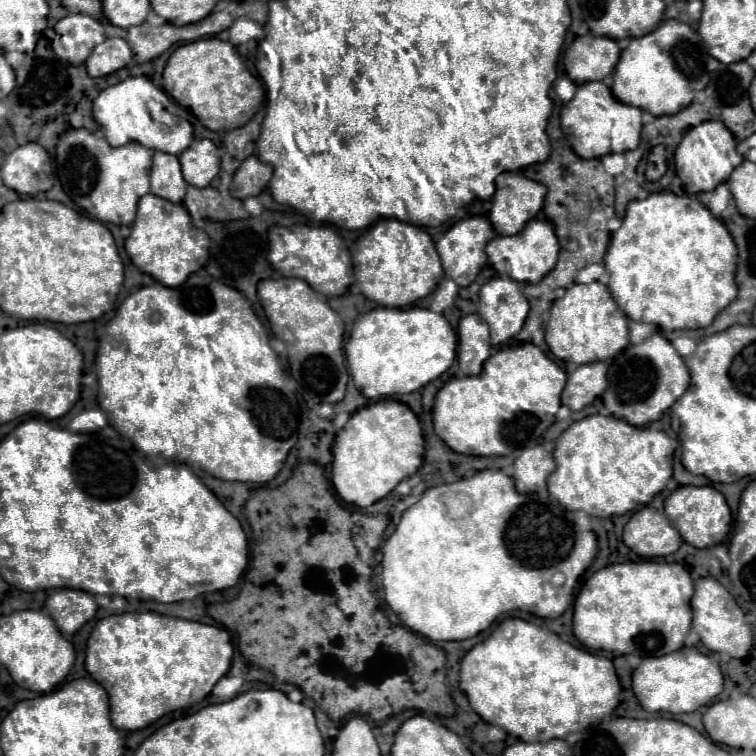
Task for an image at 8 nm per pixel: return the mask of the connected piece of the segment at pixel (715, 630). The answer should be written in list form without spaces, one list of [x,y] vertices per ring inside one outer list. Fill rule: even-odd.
[[[699,578],[695,582],[691,608],[693,608],[693,630],[699,634],[701,642],[709,650],[725,652],[733,658],[745,658],[749,654],[753,644],[753,634],[749,624],[745,622],[745,614],[737,606],[735,598],[715,578]]]

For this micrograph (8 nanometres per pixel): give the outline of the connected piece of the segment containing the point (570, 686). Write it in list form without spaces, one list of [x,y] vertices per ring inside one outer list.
[[[521,618],[503,620],[483,642],[473,646],[461,662],[459,678],[459,688],[467,694],[471,708],[487,724],[495,724],[523,742],[547,742],[553,738],[565,738],[571,732],[595,728],[605,716],[613,714],[620,703],[622,689],[609,658],[571,646],[555,632]]]

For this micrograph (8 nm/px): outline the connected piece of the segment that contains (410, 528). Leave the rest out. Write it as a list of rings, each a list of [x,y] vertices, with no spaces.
[[[481,470],[481,472],[473,474],[471,478],[425,490],[421,500],[405,510],[399,526],[395,528],[395,532],[391,534],[391,538],[383,546],[383,560],[381,560],[383,574],[381,574],[381,578],[383,578],[385,600],[391,606],[391,610],[399,616],[403,626],[429,638],[431,642],[467,640],[467,638],[473,638],[479,632],[487,630],[499,614],[509,612],[509,610],[525,610],[525,612],[531,612],[531,614],[541,616],[541,618],[559,618],[569,608],[569,605],[572,605],[575,588],[581,582],[587,568],[591,567],[593,560],[595,560],[595,554],[597,554],[595,532],[581,532],[573,522],[569,522],[563,516],[561,506],[557,508],[551,502],[543,504],[529,494],[517,492],[513,480],[507,474],[503,474],[501,470]]]

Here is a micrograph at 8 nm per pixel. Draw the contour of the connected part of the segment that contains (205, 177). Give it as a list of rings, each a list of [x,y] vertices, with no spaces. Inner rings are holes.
[[[195,140],[179,156],[183,178],[187,184],[205,188],[219,174],[219,150],[211,140]]]

